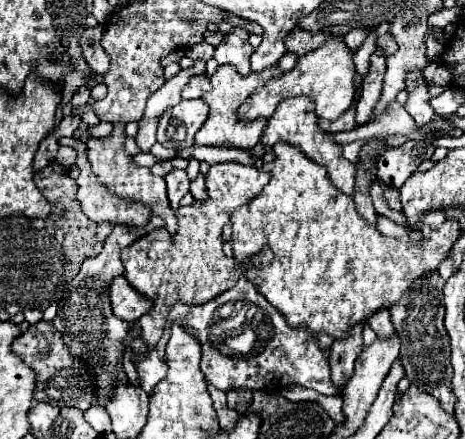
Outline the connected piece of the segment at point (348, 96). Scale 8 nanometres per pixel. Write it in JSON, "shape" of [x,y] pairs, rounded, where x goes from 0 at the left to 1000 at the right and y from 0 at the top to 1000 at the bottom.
{"shape":[[[716,87],[708,96],[699,96],[695,105],[686,105],[673,118],[660,118],[652,132],[639,137],[634,155],[591,182],[583,182],[578,191],[553,200],[544,210],[544,219],[535,219],[527,228],[527,237],[518,241],[518,251],[510,255],[514,269],[523,278],[544,278],[553,269],[570,269],[578,273],[583,260],[591,255],[591,241],[613,228],[613,223],[630,223],[630,219],[660,219],[665,228],[673,228],[677,237],[677,260],[682,269],[699,269],[708,278],[725,273],[759,232],[763,219],[763,200],[759,200],[759,164],[763,164],[763,146],[759,146],[759,118],[742,105],[738,87]]]}

